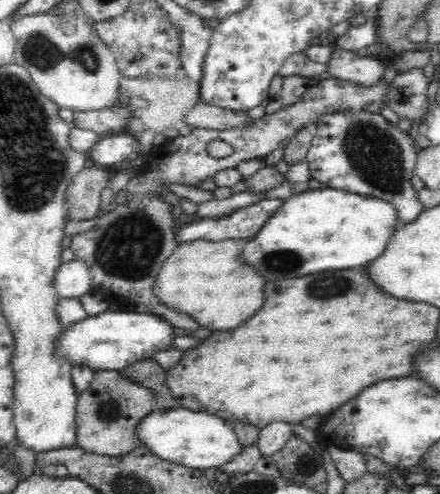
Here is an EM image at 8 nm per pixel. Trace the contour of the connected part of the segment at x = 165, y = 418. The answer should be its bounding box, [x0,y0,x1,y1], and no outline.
[138,407,243,470]

